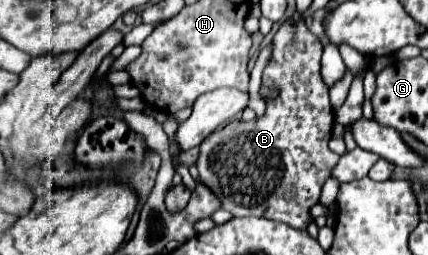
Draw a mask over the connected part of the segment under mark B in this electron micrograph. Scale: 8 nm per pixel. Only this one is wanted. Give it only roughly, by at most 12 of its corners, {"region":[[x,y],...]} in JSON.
{"region":[[274,36],[266,112],[212,132],[200,182],[232,216],[312,220],[332,164],[320,40]]}

